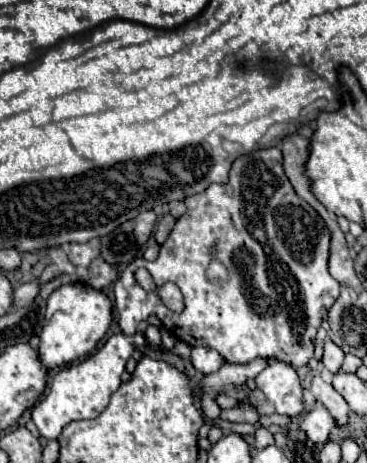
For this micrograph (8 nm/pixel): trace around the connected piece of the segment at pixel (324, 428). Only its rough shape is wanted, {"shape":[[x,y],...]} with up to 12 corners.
{"shape":[[322,405],[310,409],[300,421],[308,439],[328,441],[332,415]]}

